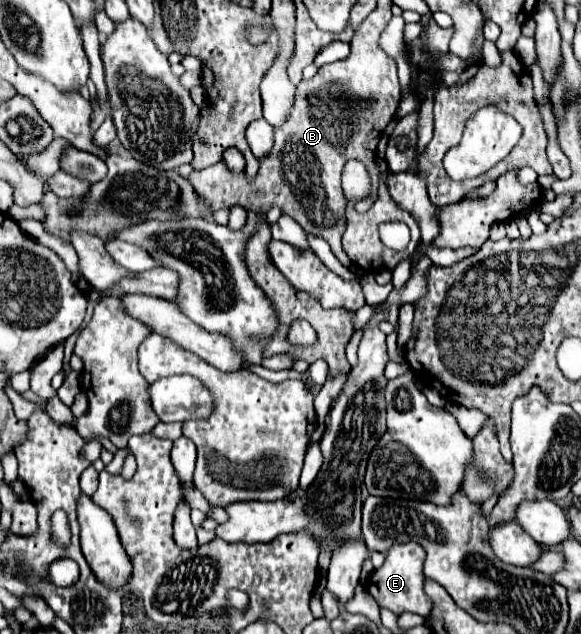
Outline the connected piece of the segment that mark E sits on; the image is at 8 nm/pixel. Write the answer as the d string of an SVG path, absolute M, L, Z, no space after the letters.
M408 542L408 544L398 544L394 548L388 550L384 564L372 572L370 576L370 584L368 584L368 592L376 598L376 602L382 608L392 610L396 616L404 614L404 612L414 612L420 616L428 616L432 610L432 602L430 598L426 598L422 584L424 584L424 574L422 574L422 562L424 562L426 552L422 550L422 546Z

